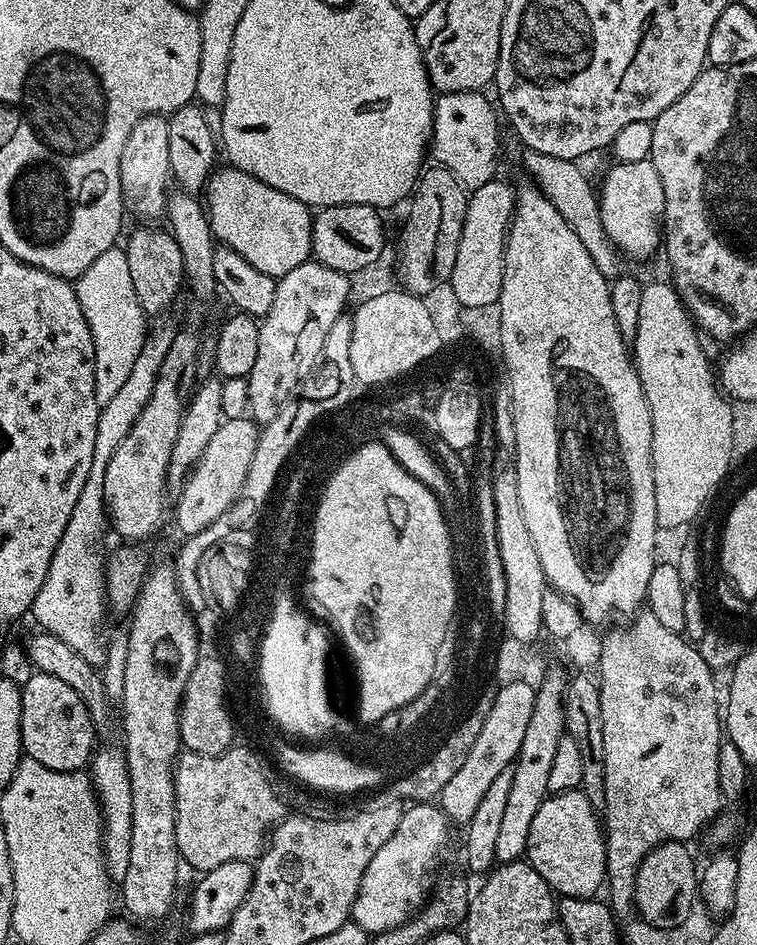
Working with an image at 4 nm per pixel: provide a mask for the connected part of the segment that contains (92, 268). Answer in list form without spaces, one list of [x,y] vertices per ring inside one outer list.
[[[123,247],[98,254],[98,258],[94,258],[75,281],[74,287],[94,338],[94,398],[103,406],[118,395],[119,388],[130,375],[134,361],[150,335],[150,320],[144,315],[142,306],[138,306],[138,294],[134,294],[134,281],[130,278],[130,262],[126,262]]]

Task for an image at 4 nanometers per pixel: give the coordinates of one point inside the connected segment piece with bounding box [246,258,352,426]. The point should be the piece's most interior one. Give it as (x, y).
(307, 301)

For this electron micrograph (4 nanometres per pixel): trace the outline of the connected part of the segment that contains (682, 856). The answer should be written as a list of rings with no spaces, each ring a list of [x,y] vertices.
[[[675,840],[659,844],[638,866],[638,874],[634,878],[634,908],[639,919],[650,926],[672,928],[685,921],[691,912],[691,904],[698,900],[698,864],[692,857],[687,843]]]

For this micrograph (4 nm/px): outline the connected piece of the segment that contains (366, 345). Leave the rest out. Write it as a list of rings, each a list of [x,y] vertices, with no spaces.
[[[395,290],[396,292],[380,292],[369,300],[364,300],[351,313],[352,337],[350,338],[350,366],[354,366],[354,374],[361,385],[384,384],[387,380],[396,380],[407,372],[412,372],[423,365],[426,358],[437,355],[442,345],[438,333],[434,330],[429,311],[423,299],[413,292]]]

